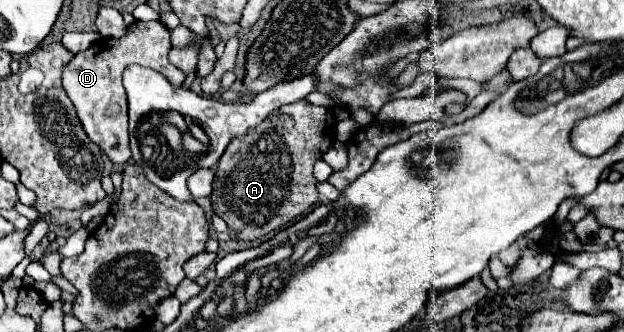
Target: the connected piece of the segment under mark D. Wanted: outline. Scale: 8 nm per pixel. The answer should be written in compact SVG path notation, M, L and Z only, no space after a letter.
M135 21L133 25L127 27L125 37L95 41L89 49L77 53L65 65L65 71L61 75L65 93L69 95L73 107L77 109L77 117L85 127L89 139L97 143L113 163L127 163L131 159L129 133L127 133L127 97L121 83L121 75L129 65L143 65L165 75L169 83L173 83L175 87L181 85L185 73L169 63L167 59L169 47L171 47L169 31L163 23Z

